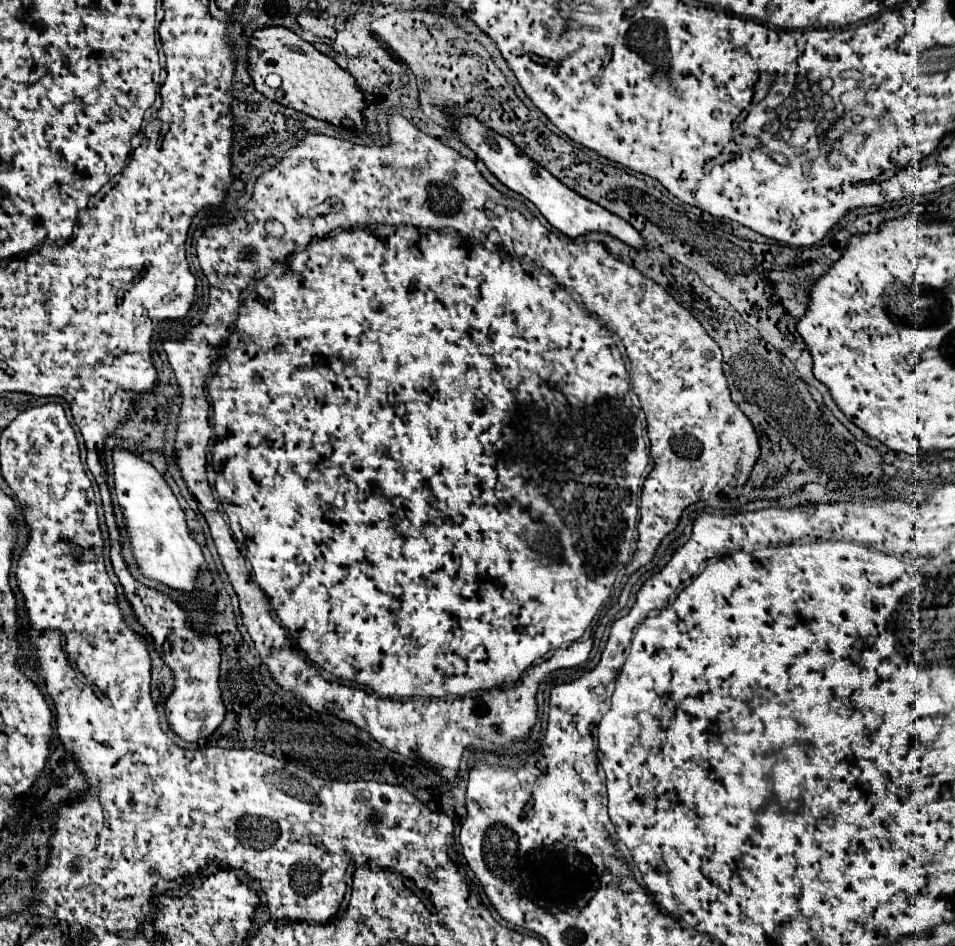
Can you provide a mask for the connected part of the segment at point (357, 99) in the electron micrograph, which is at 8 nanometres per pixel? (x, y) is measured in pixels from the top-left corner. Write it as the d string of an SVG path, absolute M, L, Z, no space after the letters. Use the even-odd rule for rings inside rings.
M281 26L257 30L251 38L249 72L255 88L269 100L275 100L287 108L299 110L333 126L363 130L363 92L359 90L359 84L355 84L351 74L347 74L337 62L321 54L313 44L305 42L291 30ZM269 74L281 76L283 82L279 88L269 88L265 84Z

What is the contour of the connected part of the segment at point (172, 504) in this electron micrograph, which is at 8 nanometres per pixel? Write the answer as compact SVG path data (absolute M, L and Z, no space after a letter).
M115 448L113 464L117 502L123 508L133 554L141 572L147 578L153 578L165 586L171 586L181 592L191 592L195 588L197 570L203 566L205 558L201 554L199 544L187 532L185 514L171 488L149 462L141 460L129 450Z

